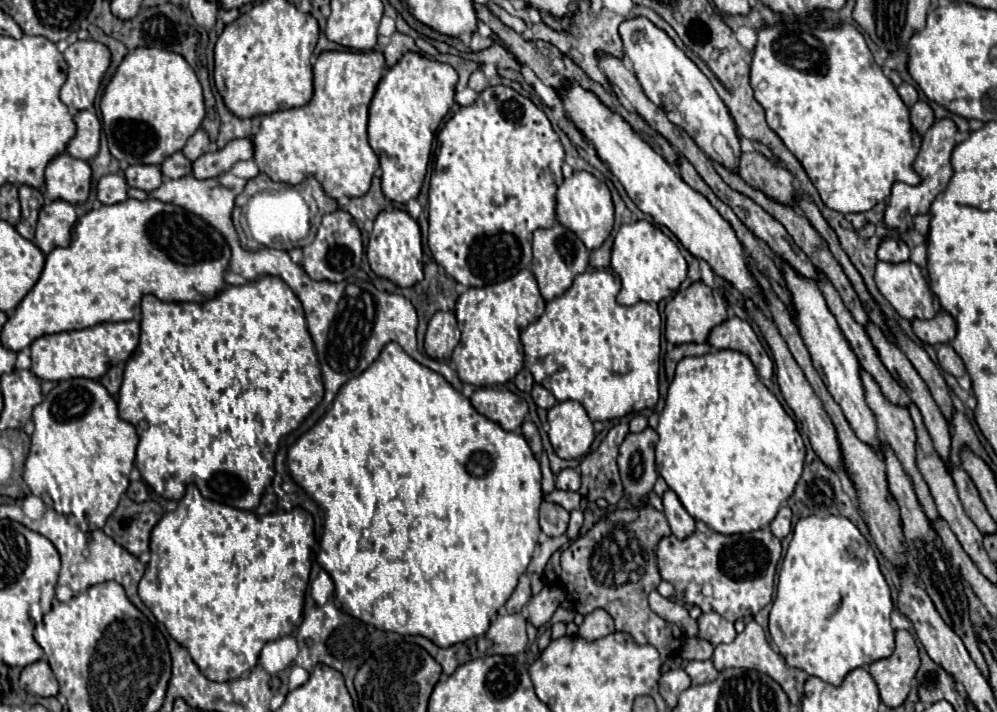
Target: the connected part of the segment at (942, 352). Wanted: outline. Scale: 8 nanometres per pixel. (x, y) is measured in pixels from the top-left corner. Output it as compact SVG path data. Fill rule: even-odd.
M942 344L940 346L940 350L938 350L938 362L940 362L940 366L942 366L944 372L948 372L948 374L952 374L956 378L960 378L960 376L966 374L962 358L954 352L954 348L950 344Z

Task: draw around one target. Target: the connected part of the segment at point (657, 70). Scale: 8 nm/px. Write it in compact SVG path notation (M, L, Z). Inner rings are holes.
M634 18L620 24L620 36L624 40L624 52L632 60L640 86L644 88L646 96L666 112L666 116L680 128L684 128L698 148L714 162L720 162L718 152L714 150L714 140L724 136L728 146L732 148L736 160L740 160L740 138L736 122L730 114L730 108L712 88L710 80L700 72L700 68L670 40L670 36L658 30L646 18Z

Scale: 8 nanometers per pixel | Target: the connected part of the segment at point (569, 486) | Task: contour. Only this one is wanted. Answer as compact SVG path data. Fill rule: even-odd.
M572 468L562 470L556 476L556 488L558 490L578 490L580 488L580 474L576 470L572 470Z

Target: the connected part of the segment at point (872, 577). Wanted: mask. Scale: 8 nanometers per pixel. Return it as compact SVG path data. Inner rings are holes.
M808 516L808 518L800 518L798 524L794 526L792 542L790 542L788 552L784 556L784 562L781 564L776 589L776 596L772 602L772 610L769 613L768 630L772 642L778 646L782 658L786 660L786 664L790 668L804 670L810 676L818 676L824 682L830 682L834 686L840 686L842 680L846 678L846 674L852 672L854 668L870 666L876 660L882 660L882 658L892 656L892 652L894 652L894 630L890 626L890 614L894 610L894 604L892 604L892 596L890 596L890 586L886 584L886 578L880 572L878 560L874 556L874 550L868 544L868 540L860 534L860 530L848 518L844 518L844 516L830 516L830 518Z

